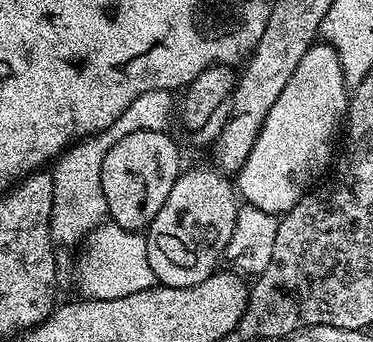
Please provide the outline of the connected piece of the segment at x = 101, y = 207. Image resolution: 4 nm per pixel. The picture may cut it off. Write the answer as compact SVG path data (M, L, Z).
M167 90L150 91L144 95L140 95L138 99L134 99L130 103L130 107L126 109L110 125L110 127L101 130L97 134L93 134L89 138L75 142L66 152L62 153L59 159L53 164L52 186L54 187L54 195L51 201L51 229L54 233L58 233L58 239L64 243L72 243L76 240L79 242L83 240L89 232L103 222L103 219L108 213L108 204L106 203L104 192L102 191L102 161L108 154L110 147L114 147L119 139L124 139L126 135L140 130L154 130L156 132L163 132L168 126L167 123L170 115L174 113L174 105L172 109L173 94Z

